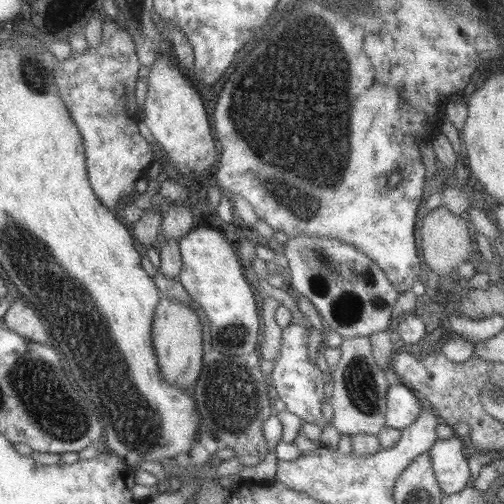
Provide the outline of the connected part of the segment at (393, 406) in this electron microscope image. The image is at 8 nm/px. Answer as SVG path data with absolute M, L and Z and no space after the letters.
M394 379L388 392L387 426L405 430L420 418L422 411L421 400L415 396L411 388L398 379Z

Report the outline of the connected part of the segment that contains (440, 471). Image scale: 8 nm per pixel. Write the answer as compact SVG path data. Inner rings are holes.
M459 436L440 438L429 455L433 459L437 480L447 495L461 492L469 484L471 470L464 439Z

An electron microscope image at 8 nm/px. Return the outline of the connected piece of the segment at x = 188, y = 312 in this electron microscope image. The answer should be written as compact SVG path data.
M163 298L154 318L154 346L161 375L175 387L195 392L204 367L204 325L199 314L183 302Z

